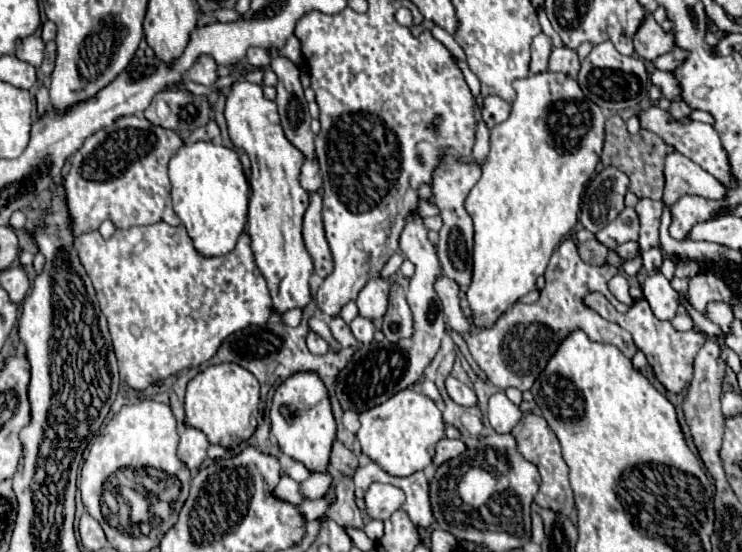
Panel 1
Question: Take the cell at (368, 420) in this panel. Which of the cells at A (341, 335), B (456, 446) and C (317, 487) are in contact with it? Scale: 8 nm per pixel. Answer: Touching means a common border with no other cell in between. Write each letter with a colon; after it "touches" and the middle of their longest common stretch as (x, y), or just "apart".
A: apart
B: touches (435, 450)
C: apart

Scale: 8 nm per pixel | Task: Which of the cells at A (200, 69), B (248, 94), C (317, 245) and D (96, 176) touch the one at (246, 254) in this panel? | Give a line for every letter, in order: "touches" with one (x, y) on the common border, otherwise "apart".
A: apart
B: touches (260, 271)
C: apart
D: touches (149, 224)

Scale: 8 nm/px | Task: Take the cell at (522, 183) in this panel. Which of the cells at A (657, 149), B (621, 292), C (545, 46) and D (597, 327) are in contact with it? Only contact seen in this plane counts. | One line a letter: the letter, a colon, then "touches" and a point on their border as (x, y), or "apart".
A: touches (603, 141)
B: apart
C: touches (539, 71)
D: touches (501, 314)

